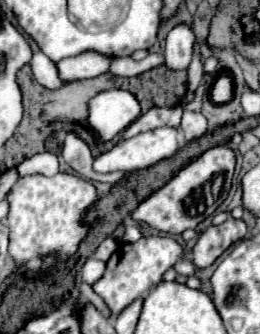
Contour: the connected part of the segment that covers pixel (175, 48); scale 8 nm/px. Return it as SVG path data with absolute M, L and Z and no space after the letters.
M180 22L178 26L174 26L166 36L166 46L164 46L166 66L170 66L172 70L188 68L192 60L194 40L196 40L196 34L186 22Z

